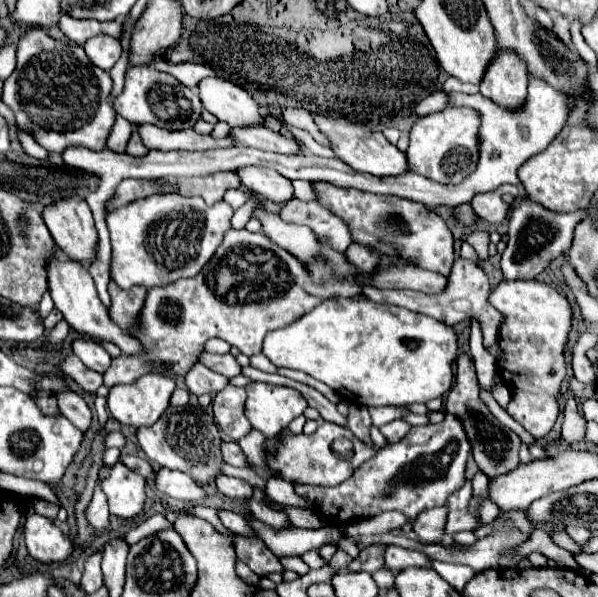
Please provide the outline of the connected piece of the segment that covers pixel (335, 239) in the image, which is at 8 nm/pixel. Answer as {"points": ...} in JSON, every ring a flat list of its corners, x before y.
{"points":[[291,199,281,211,281,219,285,223,309,227,323,245,335,251,343,253,351,245,351,233,347,231,347,225,331,215,325,207,319,207,319,203]]}

